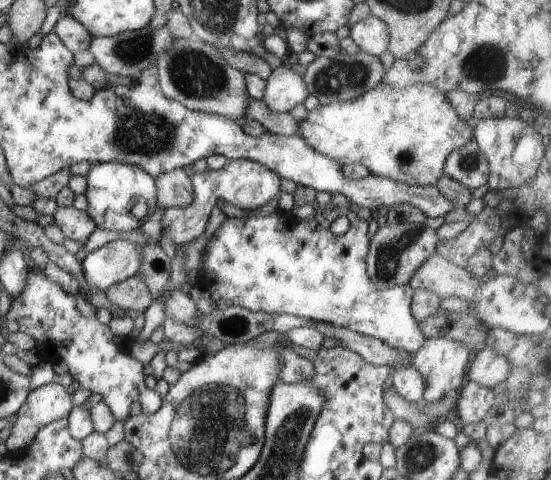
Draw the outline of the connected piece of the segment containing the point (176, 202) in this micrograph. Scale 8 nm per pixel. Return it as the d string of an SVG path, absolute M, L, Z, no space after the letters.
M183 168L164 172L154 180L156 180L158 191L155 210L184 208L194 200L195 192L192 181Z

